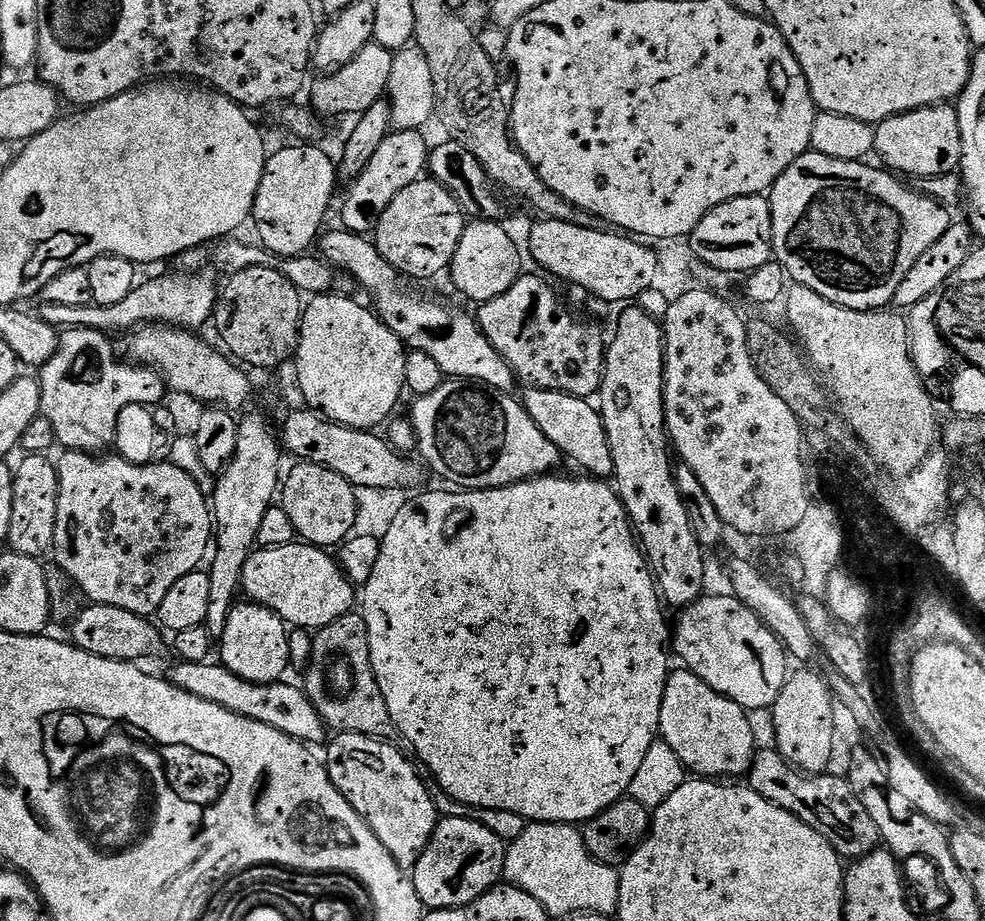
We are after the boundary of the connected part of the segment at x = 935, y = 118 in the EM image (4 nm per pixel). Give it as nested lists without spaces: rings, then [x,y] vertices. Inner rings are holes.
[[[951,103],[931,104],[925,108],[915,108],[897,116],[891,116],[875,125],[876,142],[875,155],[880,155],[879,163],[885,169],[899,174],[901,177],[919,178],[925,180],[931,176],[941,176],[956,172],[962,158],[962,133],[958,131],[958,114]]]

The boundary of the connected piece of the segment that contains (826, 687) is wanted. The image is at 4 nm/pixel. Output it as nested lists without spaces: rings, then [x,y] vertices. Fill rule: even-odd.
[[[793,671],[787,677],[785,684],[781,688],[781,693],[772,704],[770,715],[772,715],[772,732],[776,735],[774,747],[782,754],[782,758],[787,764],[792,765],[799,772],[805,774],[824,774],[828,771],[830,762],[830,750],[833,745],[834,728],[837,723],[834,697],[827,679],[823,680],[816,672],[796,672]]]

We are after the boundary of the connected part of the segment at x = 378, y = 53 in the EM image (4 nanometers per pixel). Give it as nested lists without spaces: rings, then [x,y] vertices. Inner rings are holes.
[[[375,42],[366,45],[350,62],[346,62],[340,68],[329,71],[312,88],[312,101],[310,107],[317,117],[324,116],[352,116],[359,117],[361,112],[370,110],[374,102],[385,99],[388,83],[390,82],[390,70],[392,69],[392,57],[394,53],[378,46]]]

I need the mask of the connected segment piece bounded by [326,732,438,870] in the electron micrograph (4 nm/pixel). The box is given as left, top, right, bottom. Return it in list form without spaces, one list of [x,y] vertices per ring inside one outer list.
[[[342,732],[333,735],[327,745],[329,748],[326,767],[342,798],[346,798],[346,802],[350,802],[350,806],[354,806],[357,814],[364,819],[366,826],[374,830],[378,842],[382,842],[382,846],[390,850],[394,862],[398,862],[400,868],[410,870],[416,865],[418,858],[422,858],[434,834],[438,813],[432,801],[429,785],[424,785],[423,778],[416,773],[417,765],[411,759],[408,761],[394,745],[380,739],[376,736],[363,736],[361,732]]]

